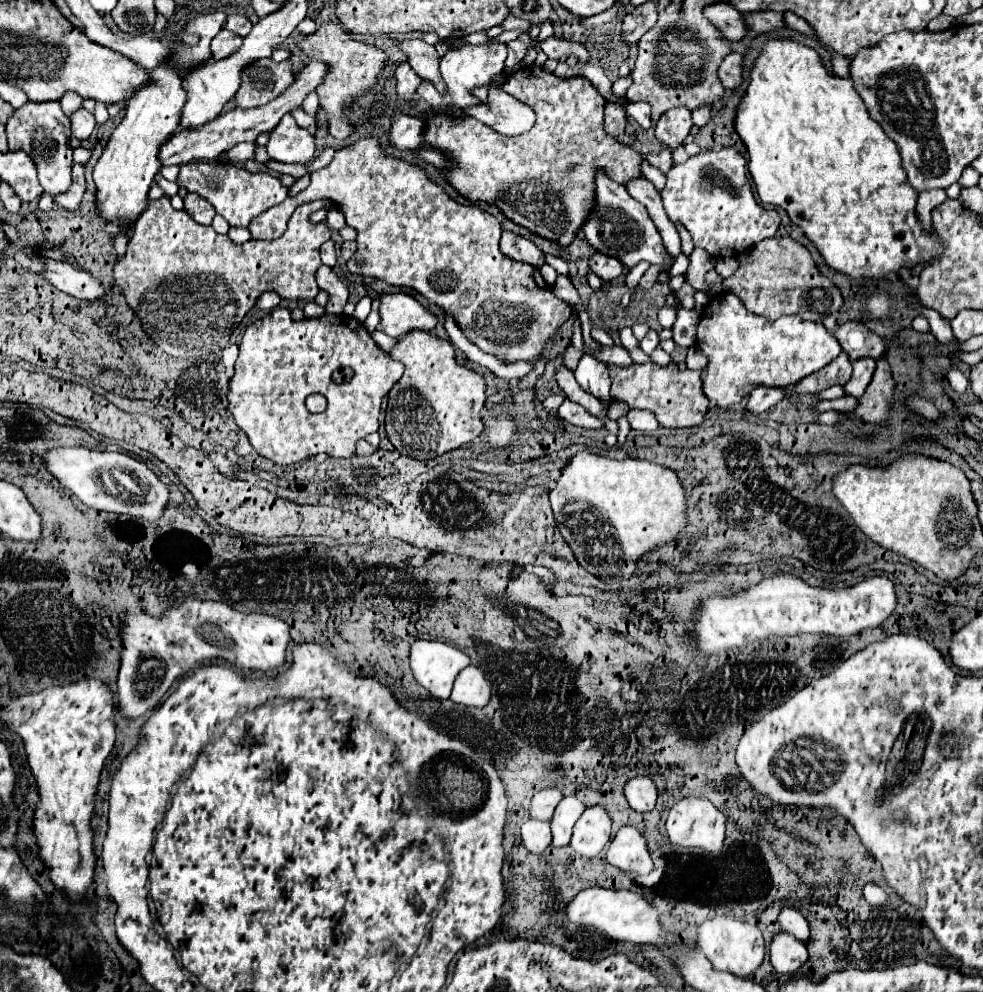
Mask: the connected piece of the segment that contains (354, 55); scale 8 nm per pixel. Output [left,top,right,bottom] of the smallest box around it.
[300,24,386,140]

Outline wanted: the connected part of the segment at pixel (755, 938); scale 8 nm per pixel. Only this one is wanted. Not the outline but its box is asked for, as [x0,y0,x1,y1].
[696,916,766,976]

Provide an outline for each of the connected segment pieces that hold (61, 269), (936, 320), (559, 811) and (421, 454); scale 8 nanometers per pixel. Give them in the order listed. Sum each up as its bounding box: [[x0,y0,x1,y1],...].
[[34,256,108,302],[922,310,954,344],[552,796,586,846],[386,330,486,460]]

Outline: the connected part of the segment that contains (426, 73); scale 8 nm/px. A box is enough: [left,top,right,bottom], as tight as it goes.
[398,40,444,92]

